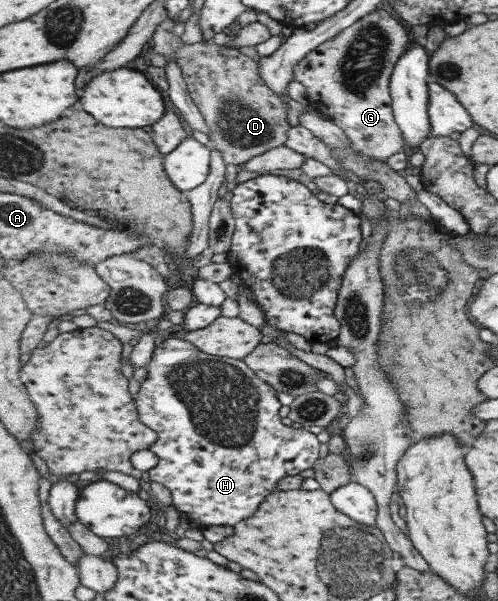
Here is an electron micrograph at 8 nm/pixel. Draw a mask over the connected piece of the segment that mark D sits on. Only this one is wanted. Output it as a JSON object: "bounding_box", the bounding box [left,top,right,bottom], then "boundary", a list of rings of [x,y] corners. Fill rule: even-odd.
{"bounding_box":[152,18,288,164],"boundary":[[[166,18],[156,34],[152,51],[162,54],[174,64],[182,67],[182,77],[186,79],[194,103],[210,125],[208,138],[217,150],[224,153],[227,164],[244,164],[251,158],[279,148],[288,140],[288,110],[282,98],[266,85],[260,74],[260,63],[245,56],[238,49],[218,43],[182,43],[173,32],[174,21]]]}

